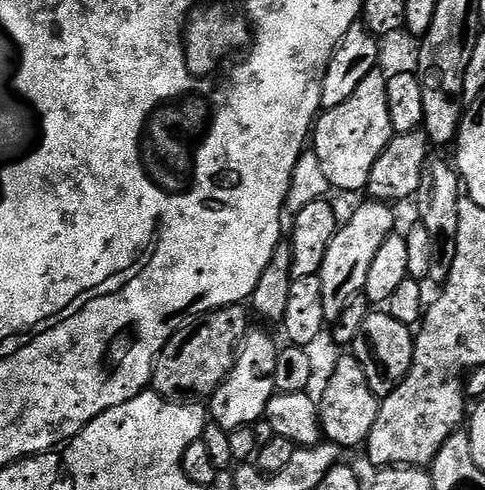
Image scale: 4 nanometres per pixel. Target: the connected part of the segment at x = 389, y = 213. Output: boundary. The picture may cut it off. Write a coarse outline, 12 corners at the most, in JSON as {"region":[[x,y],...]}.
{"region":[[365,201],[323,257],[326,324],[364,292],[394,234],[388,203]]}

